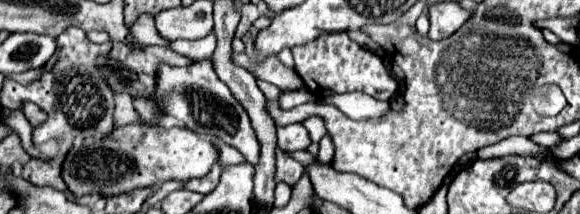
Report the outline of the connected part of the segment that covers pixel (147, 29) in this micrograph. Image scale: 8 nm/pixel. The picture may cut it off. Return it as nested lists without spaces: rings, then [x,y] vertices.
[[[139,16],[137,24],[133,24],[131,32],[133,32],[133,36],[137,38],[137,42],[141,42],[141,44],[167,46],[167,40],[165,40],[163,36],[159,36],[157,28],[151,24],[151,16]]]

